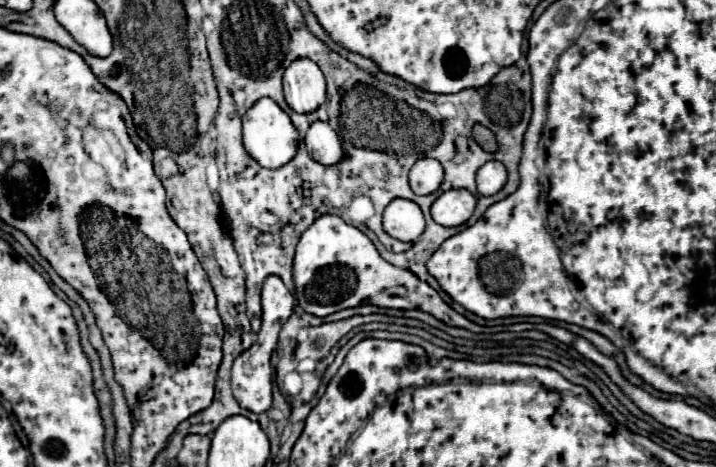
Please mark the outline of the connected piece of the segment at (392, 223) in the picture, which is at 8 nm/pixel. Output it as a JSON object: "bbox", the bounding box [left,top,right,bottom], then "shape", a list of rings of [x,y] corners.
{"bbox":[384,198,424,242],"shape":[[[396,198],[384,210],[384,230],[400,240],[400,242],[414,242],[424,232],[424,216],[418,204],[412,200]]]}

